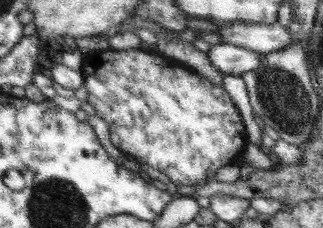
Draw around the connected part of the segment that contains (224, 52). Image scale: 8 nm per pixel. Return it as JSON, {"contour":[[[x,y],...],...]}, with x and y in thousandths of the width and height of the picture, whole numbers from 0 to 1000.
{"contour":[[[706,189],[656,202],[641,237],[656,289],[681,307],[690,333],[743,338],[749,320],[799,298],[814,259],[808,228]]]}

